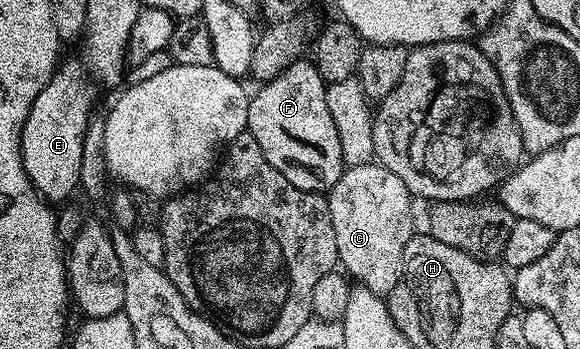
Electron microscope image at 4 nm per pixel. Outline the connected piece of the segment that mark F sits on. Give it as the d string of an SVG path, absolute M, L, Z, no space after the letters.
M298 58L259 90L250 97L247 126L269 166L285 174L295 188L326 193L339 181L345 165L341 138L337 138L337 126L329 115L329 102L325 102L327 84L314 63Z

